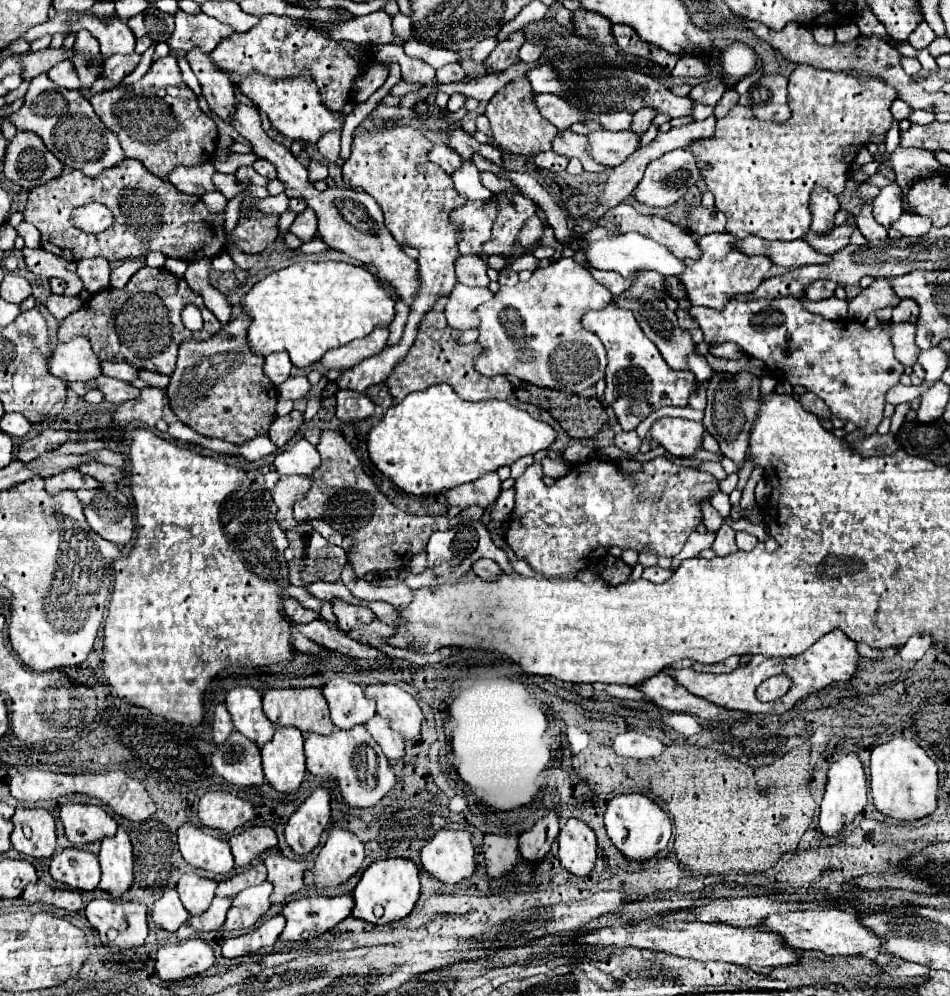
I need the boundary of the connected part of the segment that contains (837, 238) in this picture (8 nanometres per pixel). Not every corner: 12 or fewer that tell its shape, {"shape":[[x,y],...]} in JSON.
{"shape":[[833,227],[825,235],[807,231],[803,239],[823,255],[833,255],[849,243],[853,227]]}

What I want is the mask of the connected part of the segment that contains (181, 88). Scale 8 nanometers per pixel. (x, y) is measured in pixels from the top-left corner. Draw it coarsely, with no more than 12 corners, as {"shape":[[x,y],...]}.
{"shape":[[171,55],[93,95],[157,177],[213,159],[217,125]]}

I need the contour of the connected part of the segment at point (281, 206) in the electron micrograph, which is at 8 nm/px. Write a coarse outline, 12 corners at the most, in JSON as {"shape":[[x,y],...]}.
{"shape":[[285,193],[259,199],[263,213],[285,213],[289,197]]}

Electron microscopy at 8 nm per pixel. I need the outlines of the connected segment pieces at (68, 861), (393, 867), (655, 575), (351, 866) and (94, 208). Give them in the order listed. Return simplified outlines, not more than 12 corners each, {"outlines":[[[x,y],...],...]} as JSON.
{"outlines":[[[65,847],[49,873],[71,889],[99,885],[99,861],[91,851]],[[377,859],[361,875],[353,915],[403,919],[419,897],[411,859]],[[659,565],[645,567],[641,577],[651,583],[665,583],[673,569]],[[335,827],[315,859],[313,885],[331,887],[359,871],[361,839]],[[89,203],[75,209],[75,227],[94,234],[114,220],[109,207]]]}

